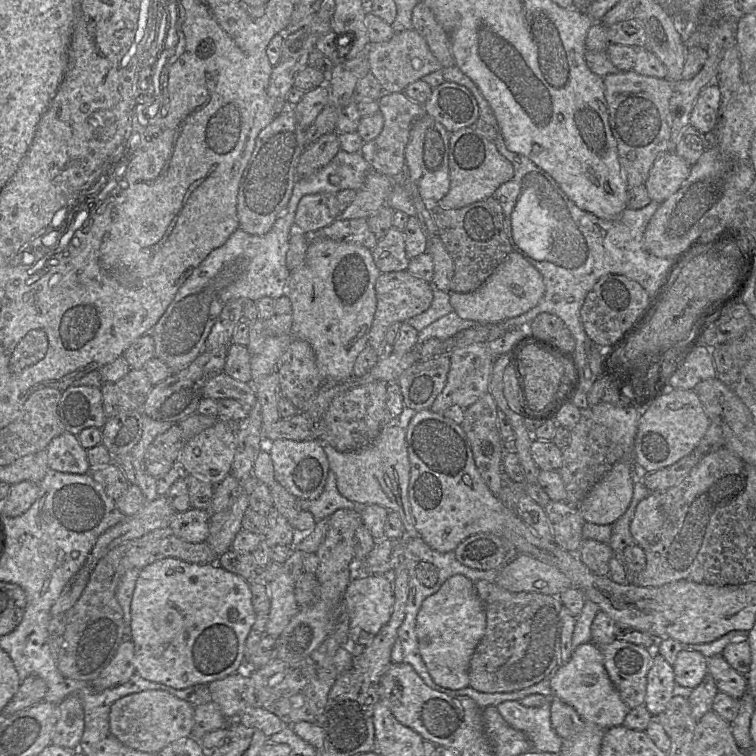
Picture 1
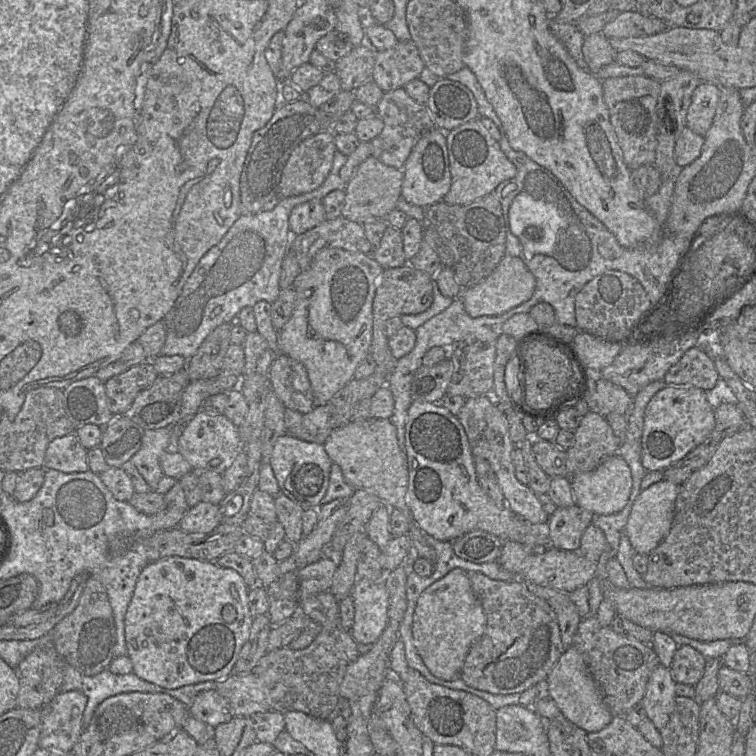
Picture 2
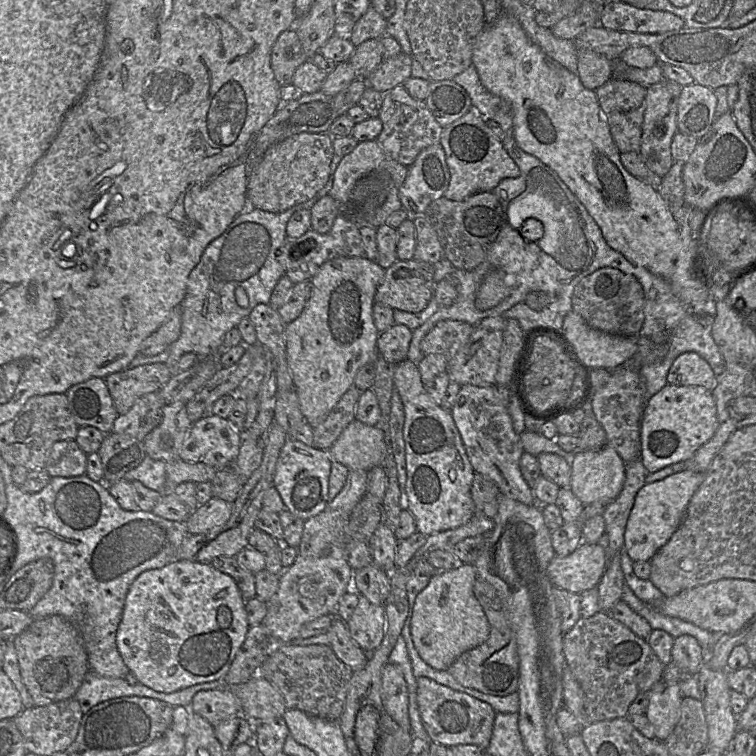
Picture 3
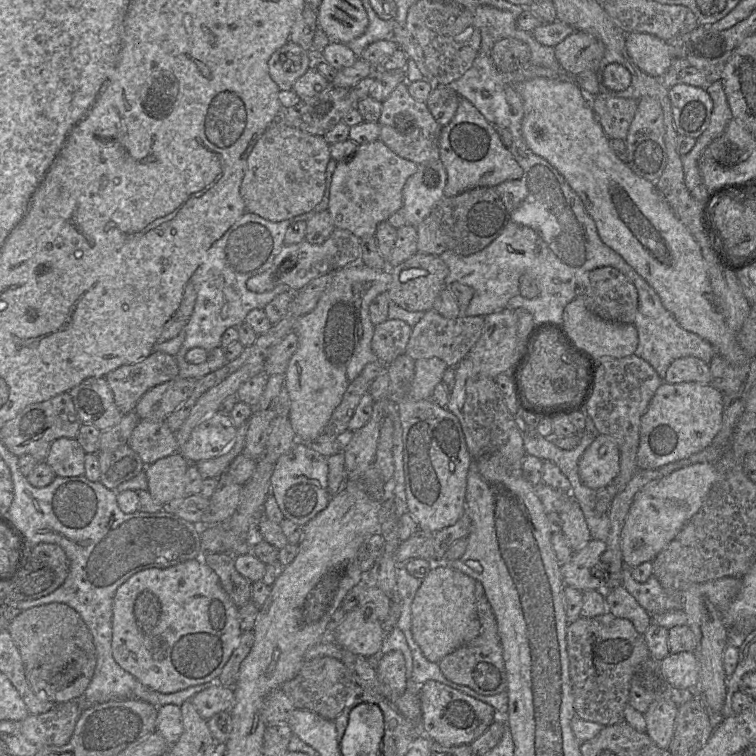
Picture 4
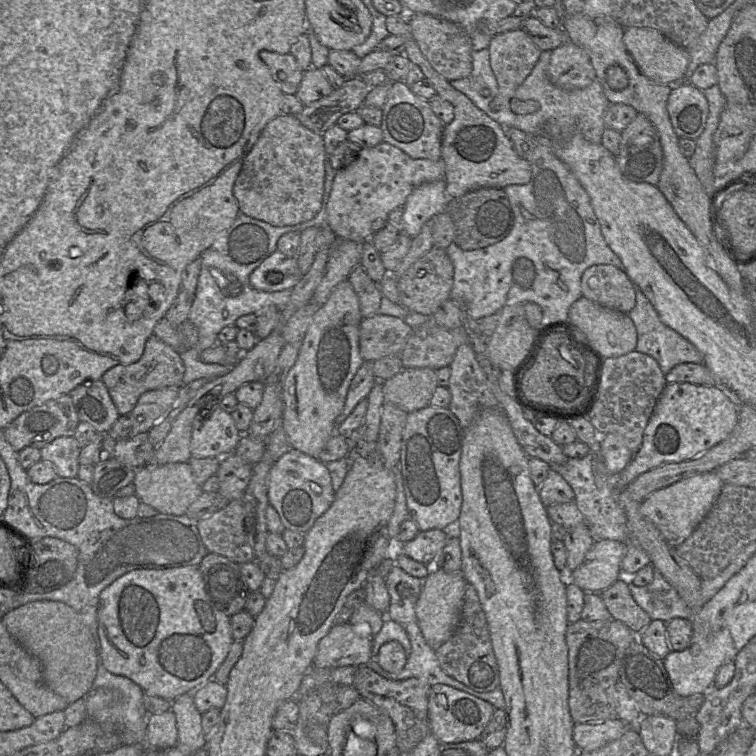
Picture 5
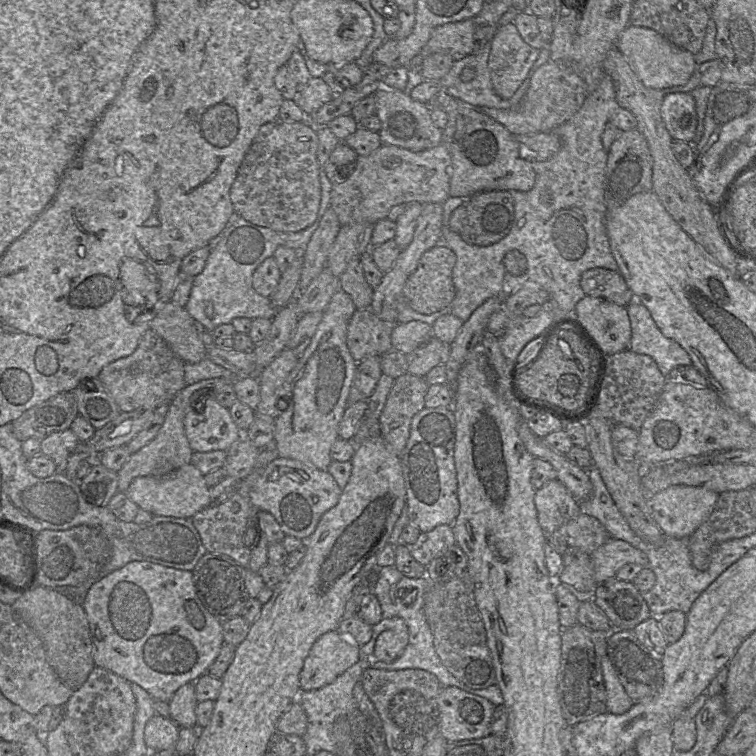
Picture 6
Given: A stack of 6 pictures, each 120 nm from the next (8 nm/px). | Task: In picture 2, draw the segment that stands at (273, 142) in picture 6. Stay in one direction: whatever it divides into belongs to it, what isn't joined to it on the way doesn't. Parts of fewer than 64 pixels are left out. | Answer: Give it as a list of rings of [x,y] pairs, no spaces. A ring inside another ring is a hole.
[[[322,130],[299,143],[283,167],[278,184],[279,198],[298,196],[317,189],[332,168],[335,152],[331,130]]]

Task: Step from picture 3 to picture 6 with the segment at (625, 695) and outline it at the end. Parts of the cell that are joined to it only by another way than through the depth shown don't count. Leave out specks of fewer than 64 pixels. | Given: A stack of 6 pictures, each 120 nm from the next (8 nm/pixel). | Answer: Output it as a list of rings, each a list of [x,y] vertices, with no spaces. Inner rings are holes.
[[[579,623],[562,629],[561,665],[558,674],[559,698],[567,725],[573,727],[607,713],[601,658],[607,654],[610,633],[590,630]]]

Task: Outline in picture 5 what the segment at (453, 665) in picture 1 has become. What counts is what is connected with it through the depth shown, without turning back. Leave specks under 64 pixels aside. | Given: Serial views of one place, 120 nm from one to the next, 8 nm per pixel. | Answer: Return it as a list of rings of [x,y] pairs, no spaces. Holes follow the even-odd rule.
[[[432,569],[423,581],[416,616],[427,644],[435,651],[452,636],[459,624],[466,584],[461,572],[447,573],[441,569]]]

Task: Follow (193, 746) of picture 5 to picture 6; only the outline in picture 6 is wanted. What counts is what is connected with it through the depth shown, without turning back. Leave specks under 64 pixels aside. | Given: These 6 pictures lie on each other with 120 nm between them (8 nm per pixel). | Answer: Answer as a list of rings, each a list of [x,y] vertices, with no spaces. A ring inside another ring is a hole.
[[[195,683],[182,685],[169,702],[170,718],[181,728],[197,728]]]

